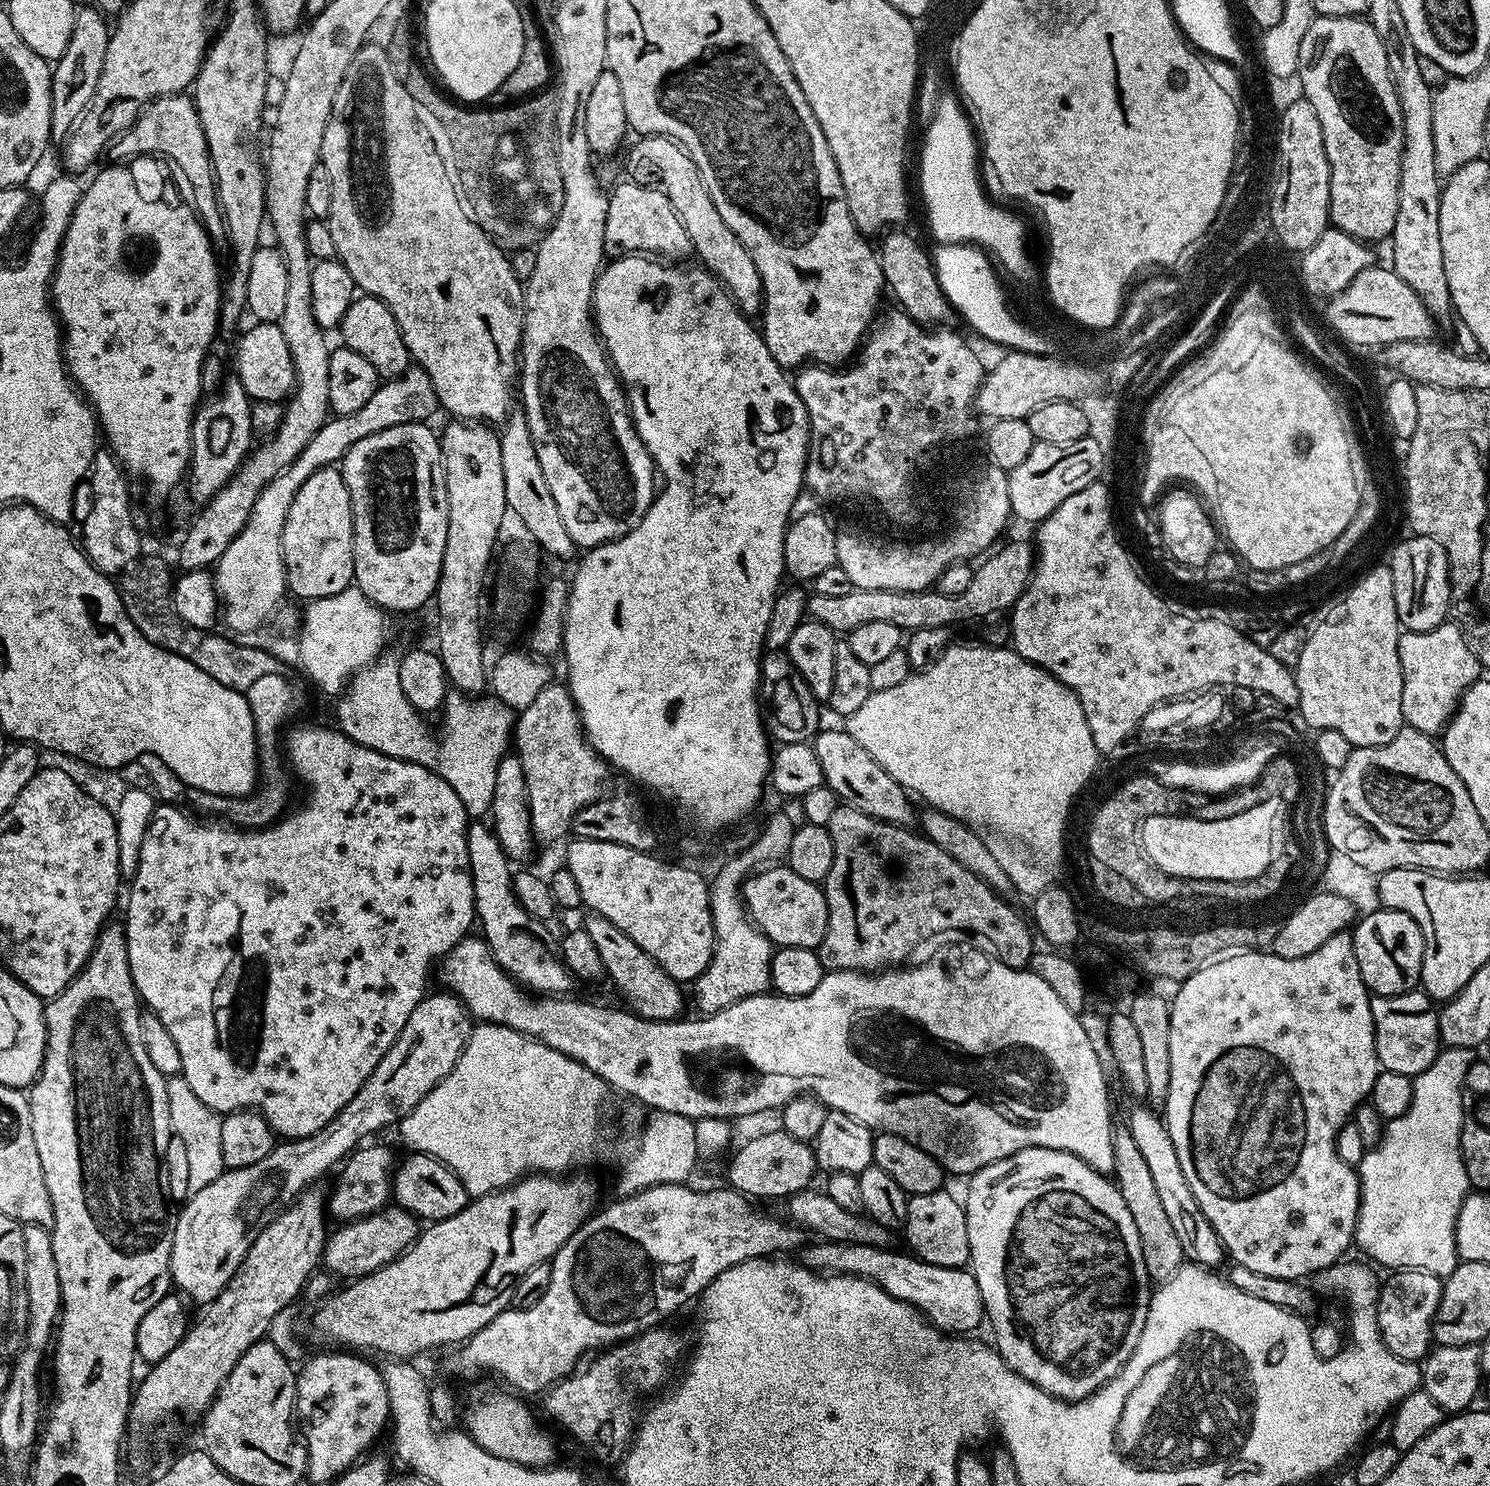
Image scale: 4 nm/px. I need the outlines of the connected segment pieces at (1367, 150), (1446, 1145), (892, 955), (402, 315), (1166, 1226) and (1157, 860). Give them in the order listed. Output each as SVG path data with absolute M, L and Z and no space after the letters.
M1317 16L1314 22L1310 22L1310 30L1306 30L1306 35L1302 37L1302 46L1298 49L1298 62L1300 67L1298 75L1300 78L1300 86L1302 89L1303 99L1310 102L1310 106L1314 106L1315 112L1318 114L1318 122L1322 122L1322 142L1326 146L1326 158L1330 162L1330 210L1328 211L1328 219L1331 227L1342 230L1346 234L1350 234L1354 238L1365 242L1373 242L1372 240L1387 241L1391 237L1394 230L1394 218L1398 218L1398 178L1400 177L1400 163L1402 162L1402 130L1404 129L1404 115L1398 102L1398 94L1395 93L1394 82L1391 81L1390 67L1387 66L1387 50L1385 41L1376 33L1371 20L1358 16Z
M1445 1047L1441 1050L1436 1061L1413 1079L1412 1101L1406 1114L1387 1121L1380 1145L1367 1149L1358 1166L1360 1209L1354 1244L1365 1252L1363 1255L1373 1265L1381 1269L1413 1268L1426 1270L1441 1278L1447 1278L1456 1269L1456 1219L1465 1196L1470 1192L1466 1166L1460 1153L1460 1135L1466 1115L1464 1079L1473 1062L1473 1049Z
M847 806L834 810L827 829L830 838L834 838L834 866L830 866L830 874L822 885L828 907L828 925L818 955L825 969L878 972L899 965L900 951L912 944L911 938L904 936L904 932L912 928L912 911L916 904L933 904L937 908L932 924L938 931L977 932L982 939L988 940L987 947L997 960L1011 968L1029 967L1034 953L1034 932L1029 921L1025 917L1024 921L1008 905L1009 901L982 882L978 874L970 874L962 862L954 862L946 850L938 850L938 846L934 846L934 842L930 842L919 831L875 820Z
M365 43L358 50L354 62L350 62L350 70L346 70L346 78L342 78L342 86L338 86L338 94L334 94L334 106L330 114L330 122L326 122L326 134L322 134L322 150L320 163L330 170L330 178L334 181L334 198L330 198L330 214L326 218L330 235L334 240L336 255L340 263L350 270L350 278L354 278L357 289L361 293L378 298L394 314L398 322L398 330L402 334L402 342L406 346L409 357L430 374L430 382L434 386L434 394L438 398L440 408L448 411L452 418L464 422L487 422L496 426L504 422L514 411L512 395L518 392L518 361L520 359L520 339L524 333L524 284L516 277L512 264L507 260L506 252L495 240L480 228L470 215L469 209L460 205L460 196L452 185L452 176L432 141L428 132L423 132L424 124L416 117L418 105L406 94L406 86L402 86L400 73L390 66L388 49L383 43Z
M1126 1126L1117 1127L1113 1131L1112 1145L1114 1183L1122 1194L1122 1202L1126 1202L1126 1210L1130 1210L1130 1218L1134 1218L1134 1227L1138 1229L1138 1242L1142 1246L1142 1262L1146 1262L1146 1274L1153 1285L1165 1284L1186 1263L1182 1245L1178 1243L1178 1234L1174 1234L1170 1217L1162 1207L1162 1198L1158 1198L1158 1189L1154 1187L1154 1178L1148 1164Z
M1275 800L1258 802L1258 806L1250 806L1250 810L1221 821L1202 821L1189 814L1151 816L1146 818L1140 826L1139 842L1154 866L1171 876L1190 879L1254 879L1256 875L1262 875L1273 860L1274 833L1278 828L1276 822L1278 808L1279 805Z

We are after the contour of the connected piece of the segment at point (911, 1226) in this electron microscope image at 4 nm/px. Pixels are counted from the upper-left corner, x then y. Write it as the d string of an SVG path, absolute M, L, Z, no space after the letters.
M948 1190L909 1196L902 1235L908 1239L907 1247L915 1255L934 1266L963 1268L969 1263L970 1238L964 1206L959 1199L955 1200Z

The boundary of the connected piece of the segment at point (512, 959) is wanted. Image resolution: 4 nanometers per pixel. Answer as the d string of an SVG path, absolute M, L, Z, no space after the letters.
M469 823L468 857L478 928L481 928L479 931L482 939L492 953L496 965L525 990L536 994L567 993L568 987L574 984L573 977L564 967L564 962L554 951L553 945L551 948L544 941L545 925L535 920L518 902L512 889L513 865L487 823Z

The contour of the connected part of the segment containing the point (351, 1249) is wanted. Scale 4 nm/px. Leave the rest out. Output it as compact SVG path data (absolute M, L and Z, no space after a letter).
M385 1206L379 1212L372 1212L369 1216L362 1217L361 1220L349 1220L339 1225L340 1229L333 1231L324 1244L323 1267L333 1277L341 1276L344 1282L351 1282L360 1279L361 1276L368 1276L372 1272L377 1272L382 1266L394 1262L404 1253L412 1243L416 1241L418 1235L417 1217L399 1206Z

